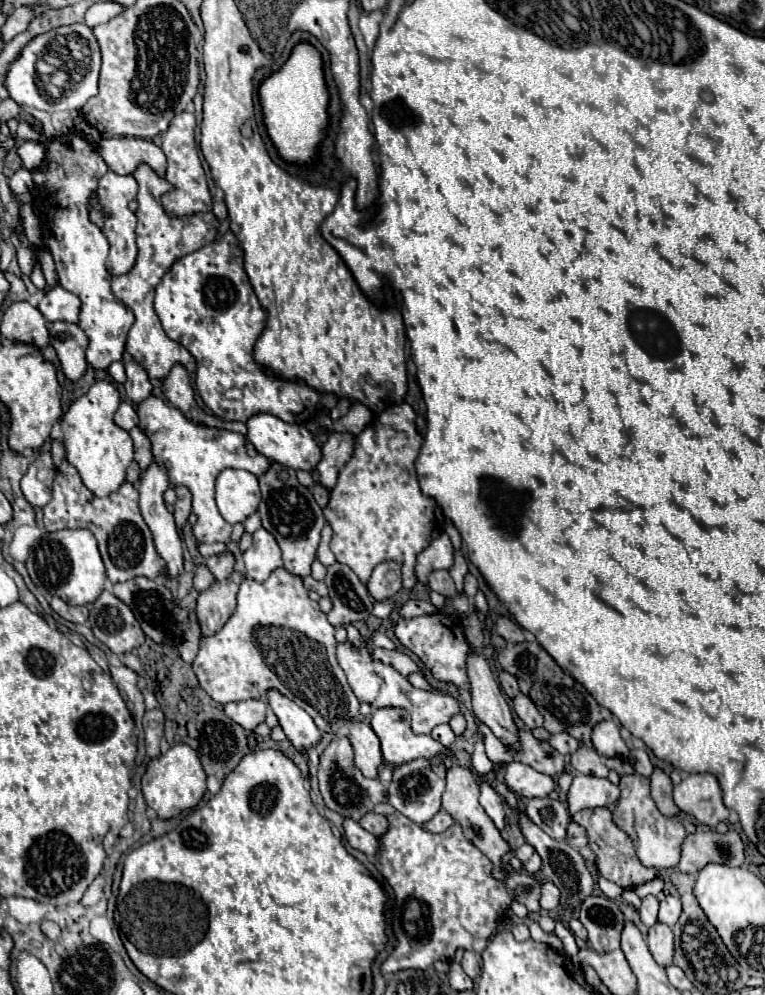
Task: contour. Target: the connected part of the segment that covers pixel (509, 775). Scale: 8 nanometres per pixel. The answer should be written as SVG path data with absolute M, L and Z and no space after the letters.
M519 759L505 763L505 785L523 799L547 797L547 793L551 793L555 787L549 775L543 775L533 767L523 765Z

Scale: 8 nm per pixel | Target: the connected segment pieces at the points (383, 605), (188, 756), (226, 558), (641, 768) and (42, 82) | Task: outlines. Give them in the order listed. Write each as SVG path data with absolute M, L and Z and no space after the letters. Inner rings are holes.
M381 601L381 603L375 603L375 605L373 605L371 615L379 617L379 619L385 619L385 617L391 615L393 609L395 609L395 603L393 603L393 601Z
M175 745L167 751L167 755L149 761L147 773L143 775L145 801L157 813L159 819L173 819L183 811L195 809L203 799L205 791L205 771L197 753L189 745Z
M223 553L223 555L217 555L217 557L209 557L207 559L207 569L211 569L215 581L225 581L231 573L233 573L233 555L231 553Z
M633 749L629 757L633 757L633 765L635 765L635 771L637 771L637 773L641 773L641 775L645 775L645 777L651 777L653 765L651 765L651 761L649 761L649 757L647 757L645 751Z
M67 25L59 29L51 29L43 35L33 37L19 53L19 57L9 65L5 77L5 89L9 97L25 109L35 121L41 123L41 129L47 139L61 137L63 133L73 131L73 121L79 117L79 109L99 91L99 69L101 55L97 39L87 25ZM79 61L79 85L71 85L77 81L73 63Z

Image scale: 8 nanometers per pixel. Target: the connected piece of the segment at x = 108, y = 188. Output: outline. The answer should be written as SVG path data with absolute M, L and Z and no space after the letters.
M111 169L99 179L99 187L97 187L97 203L91 207L89 217L95 225L99 225L99 229L103 229L111 251L109 251L109 259L107 259L107 269L111 275L125 275L133 269L135 259L137 259L137 235L135 235L135 225L137 225L137 217L135 213L129 209L129 201L135 199L137 195L137 181L131 175L119 175L119 173L111 173Z

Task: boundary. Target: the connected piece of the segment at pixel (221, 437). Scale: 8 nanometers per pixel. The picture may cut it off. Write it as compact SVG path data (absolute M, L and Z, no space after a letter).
M147 397L137 407L139 415L139 429L149 437L151 441L151 453L153 461L159 461L159 465L167 465L167 477L171 477L171 485L183 485L193 495L193 513L197 515L197 525L193 527L193 535L197 541L203 543L215 543L215 541L229 541L231 525L221 517L217 505L215 505L215 479L217 475L227 469L245 469L253 475L261 475L269 469L271 461L263 455L251 457L245 449L245 439L239 433L223 431L223 429L211 429L203 425L195 425L189 421L179 409L171 407L169 403Z

